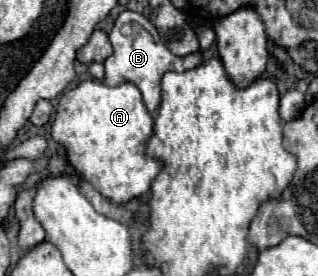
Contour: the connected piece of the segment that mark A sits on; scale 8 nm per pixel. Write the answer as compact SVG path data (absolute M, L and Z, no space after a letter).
M84 81L78 87L66 91L56 107L56 119L52 123L52 139L60 143L68 155L72 167L106 199L112 203L128 203L150 191L150 183L162 169L160 161L146 157L146 143L152 135L152 115L146 111L142 93L132 83L108 87L102 81Z

